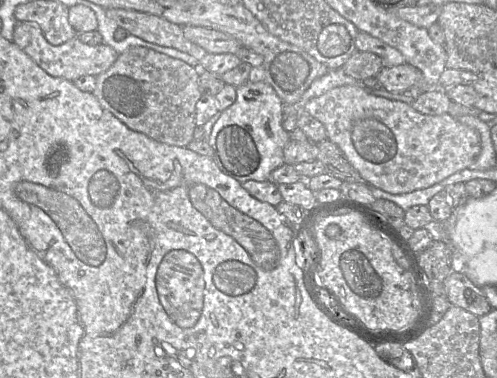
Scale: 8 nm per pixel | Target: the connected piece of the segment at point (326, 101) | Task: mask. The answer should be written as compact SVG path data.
M359 85L335 87L310 99L302 106L301 112L311 115L325 126L327 139L341 149L369 185L391 194L409 193L440 183L450 175L469 168L481 152L479 133L460 123L449 113L422 114L409 103L377 96Z

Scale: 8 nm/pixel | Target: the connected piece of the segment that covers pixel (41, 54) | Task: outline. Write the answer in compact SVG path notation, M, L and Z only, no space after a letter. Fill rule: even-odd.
M16 20L12 41L47 74L69 81L74 81L85 75L98 76L108 70L119 56L112 47L104 43L87 45L78 37L58 45L52 45L46 40L39 25L31 21L17 22Z

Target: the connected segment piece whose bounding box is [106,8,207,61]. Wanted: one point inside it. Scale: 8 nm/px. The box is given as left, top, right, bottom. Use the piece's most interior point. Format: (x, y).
(154, 29)

